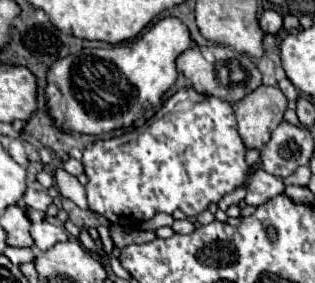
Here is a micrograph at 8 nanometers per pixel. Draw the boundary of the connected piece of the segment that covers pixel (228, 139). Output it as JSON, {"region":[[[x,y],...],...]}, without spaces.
{"region":[[[182,88],[178,90],[176,94],[172,94],[162,110],[164,112],[158,120],[154,120],[144,132],[140,130],[132,130],[128,134],[122,134],[118,138],[110,138],[110,140],[96,140],[92,148],[86,148],[84,150],[84,156],[82,156],[82,164],[84,164],[84,172],[88,176],[88,182],[86,182],[86,194],[88,194],[88,208],[96,214],[102,214],[110,224],[118,224],[118,226],[130,226],[130,222],[144,222],[144,220],[150,220],[154,214],[158,212],[166,212],[166,214],[172,214],[174,210],[182,210],[186,216],[196,216],[200,214],[202,210],[208,208],[210,202],[218,202],[224,194],[230,194],[232,190],[236,190],[238,186],[244,184],[244,174],[248,170],[248,164],[246,164],[246,146],[244,142],[240,140],[240,134],[238,134],[238,128],[236,128],[236,118],[234,118],[234,108],[232,104],[228,104],[226,100],[220,100],[220,98],[214,98],[214,96],[204,96],[204,94],[198,94],[194,88]]]}

